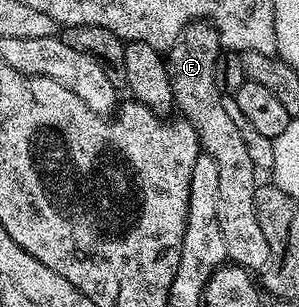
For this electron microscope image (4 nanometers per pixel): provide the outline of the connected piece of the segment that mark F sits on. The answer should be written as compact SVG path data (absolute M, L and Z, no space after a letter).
M190 22L177 36L177 40L166 51L165 61L169 72L169 84L173 88L173 96L178 113L193 124L199 137L199 145L213 160L217 160L217 224L221 224L221 236L225 236L225 252L228 259L236 266L244 266L252 272L259 272L270 262L269 244L265 240L265 232L261 232L261 224L255 211L255 188L257 171L253 159L245 149L245 140L241 140L241 132L237 132L237 124L233 124L229 112L225 112L223 103L225 94L217 80L217 64L221 57L219 33L212 22Z

